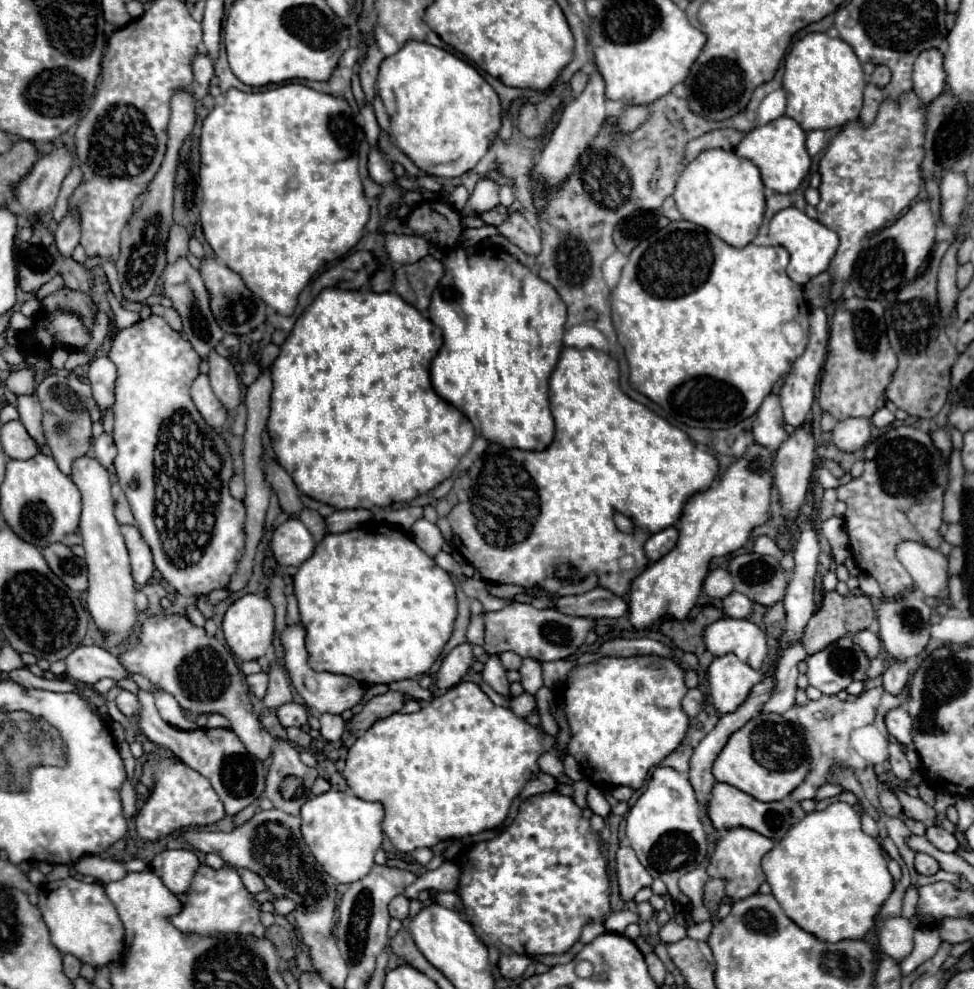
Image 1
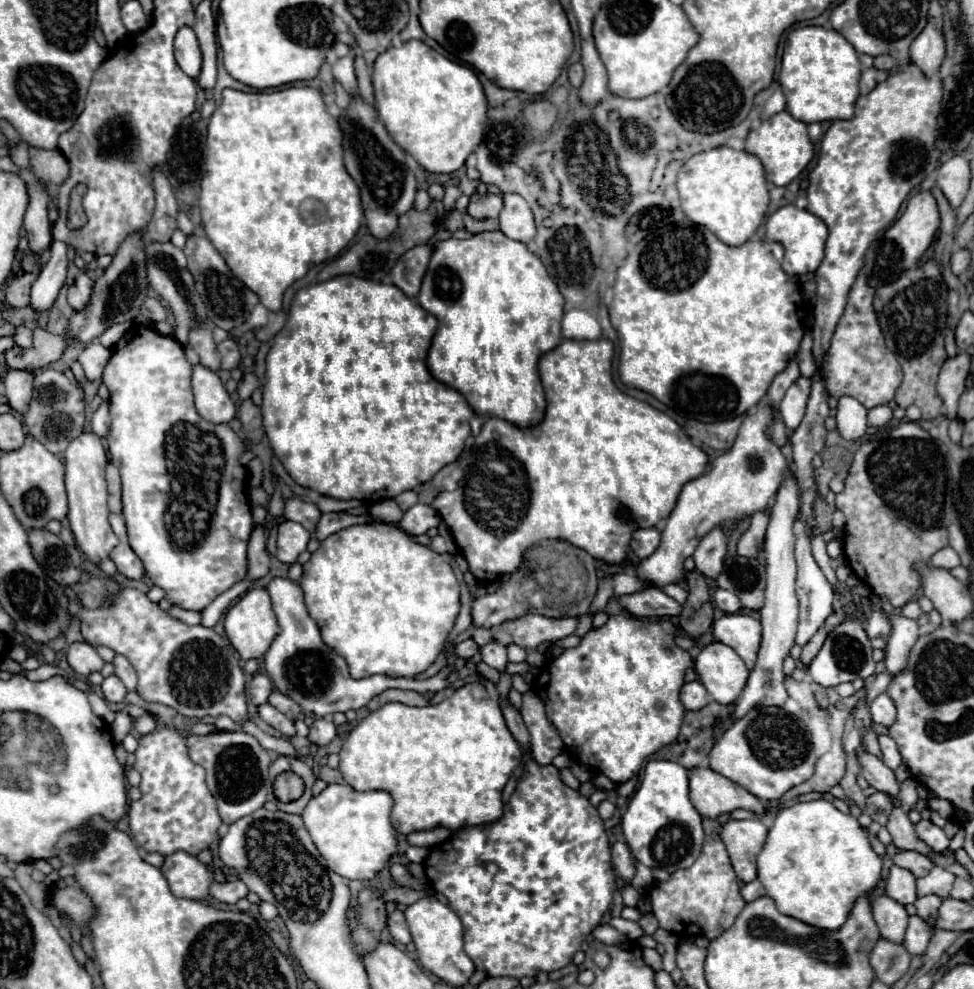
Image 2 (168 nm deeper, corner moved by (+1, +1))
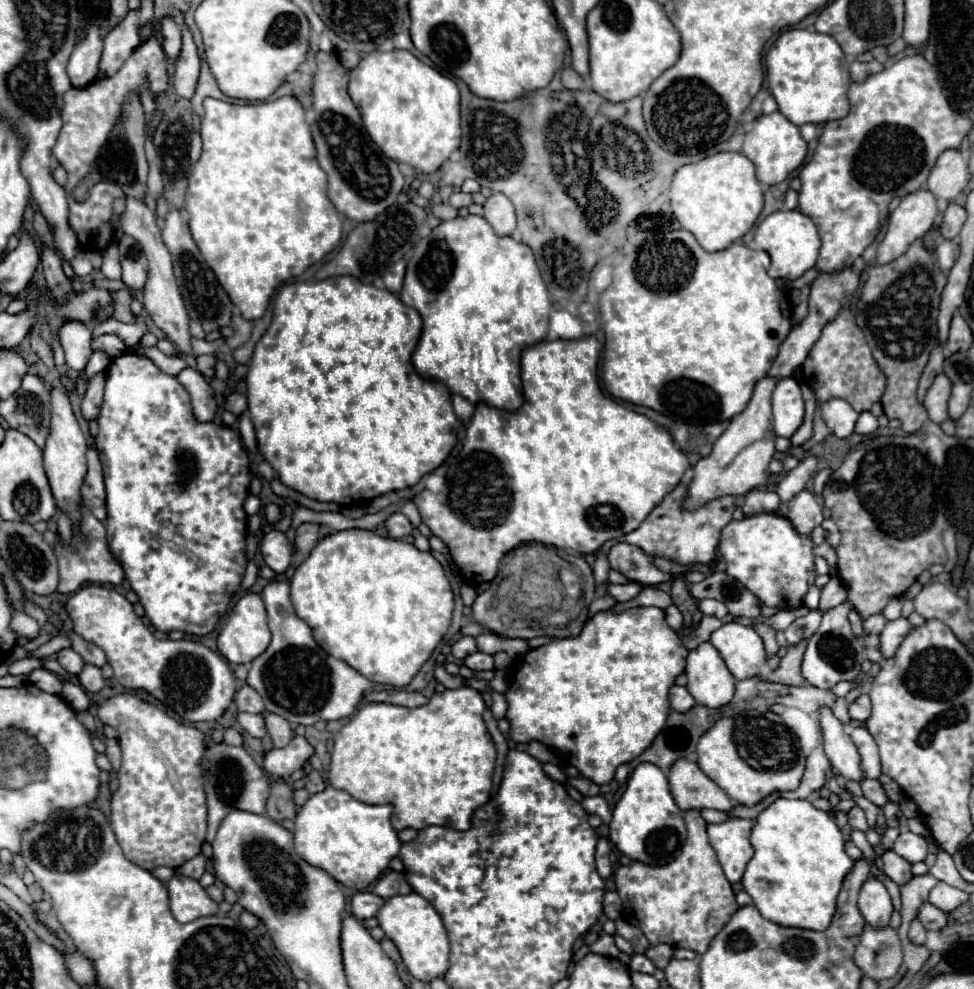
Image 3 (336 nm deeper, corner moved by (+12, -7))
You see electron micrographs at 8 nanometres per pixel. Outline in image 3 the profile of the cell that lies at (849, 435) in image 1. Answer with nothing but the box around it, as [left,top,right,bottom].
[821,398,859,438]

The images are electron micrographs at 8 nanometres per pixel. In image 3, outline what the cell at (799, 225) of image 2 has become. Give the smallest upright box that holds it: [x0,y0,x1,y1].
[755,210,821,280]

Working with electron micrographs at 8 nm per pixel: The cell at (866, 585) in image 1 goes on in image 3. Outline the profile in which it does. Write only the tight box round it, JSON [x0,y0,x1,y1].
[881,618,911,658]

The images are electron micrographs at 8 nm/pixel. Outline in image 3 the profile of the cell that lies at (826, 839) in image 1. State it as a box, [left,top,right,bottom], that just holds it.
[741,798,855,930]

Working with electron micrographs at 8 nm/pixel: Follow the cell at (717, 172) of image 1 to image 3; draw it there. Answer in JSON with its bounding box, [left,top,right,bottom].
[669,152,763,252]

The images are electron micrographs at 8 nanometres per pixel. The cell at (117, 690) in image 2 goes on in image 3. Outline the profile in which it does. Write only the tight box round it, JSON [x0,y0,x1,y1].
[77,666,105,694]

